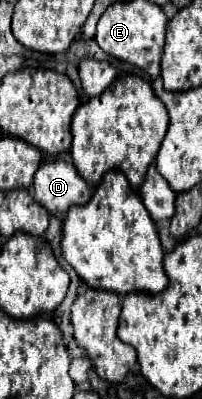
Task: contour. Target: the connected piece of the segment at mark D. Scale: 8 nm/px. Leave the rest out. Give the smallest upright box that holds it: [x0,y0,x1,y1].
[33,161,93,217]

